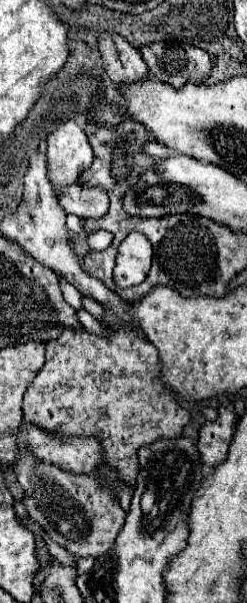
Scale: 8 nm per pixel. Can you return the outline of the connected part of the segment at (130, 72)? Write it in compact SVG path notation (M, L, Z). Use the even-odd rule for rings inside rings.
M101 32L97 46L103 58L103 70L109 74L111 82L115 82L115 86L147 78L147 64L143 62L141 52L123 36Z

